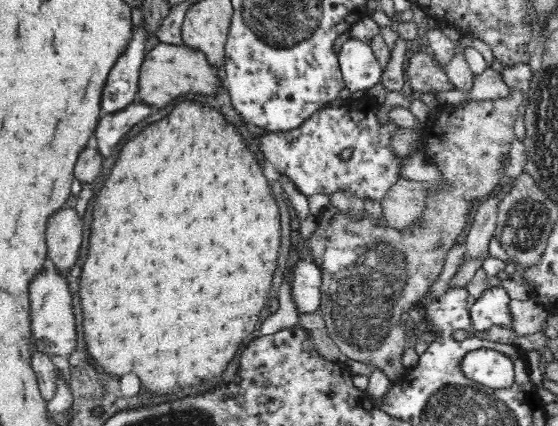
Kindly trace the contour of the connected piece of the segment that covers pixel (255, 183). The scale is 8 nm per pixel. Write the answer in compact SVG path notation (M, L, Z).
M191 100L181 101L165 119L145 127L137 137L125 143L125 147L119 153L119 159L115 161L115 167L111 169L93 205L93 223L91 223L89 249L87 249L89 253L79 283L87 353L103 367L105 373L119 375L119 377L125 373L135 373L141 379L143 387L155 393L175 393L187 385L195 385L203 379L221 375L225 371L229 361L239 351L243 339L247 339L257 327L259 313L263 311L265 301L269 297L269 287L277 265L275 261L279 257L279 245L281 245L279 207L271 197L269 182L263 175L263 171L255 155L247 149L243 137L239 135L239 129L233 123L229 123L223 113Z

